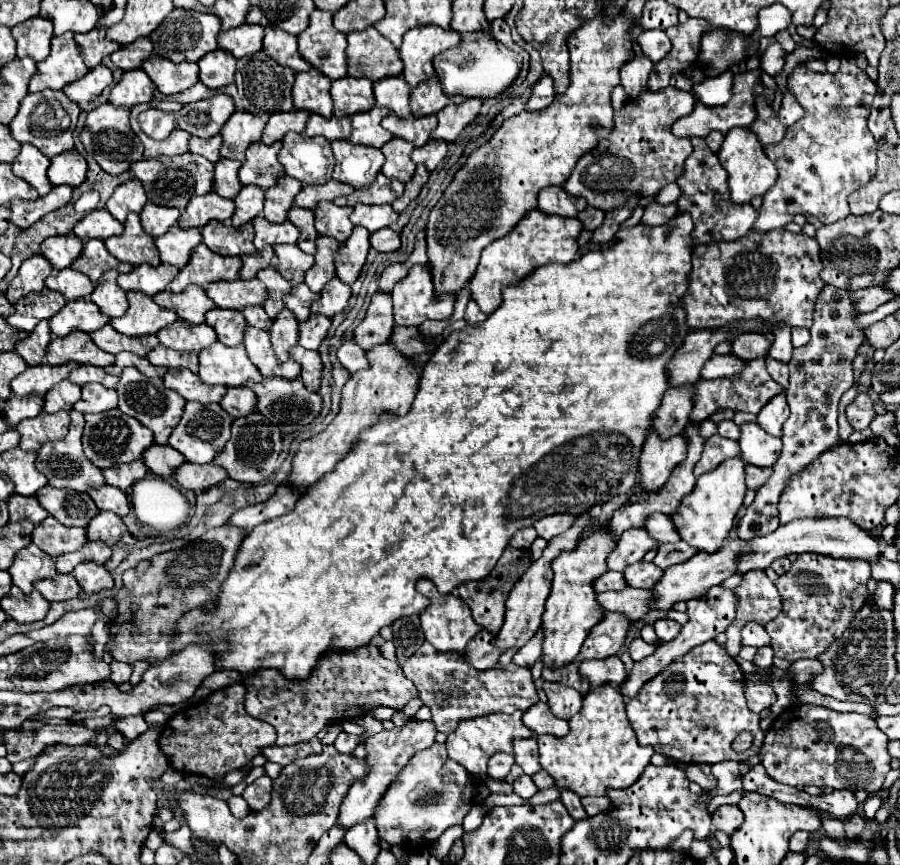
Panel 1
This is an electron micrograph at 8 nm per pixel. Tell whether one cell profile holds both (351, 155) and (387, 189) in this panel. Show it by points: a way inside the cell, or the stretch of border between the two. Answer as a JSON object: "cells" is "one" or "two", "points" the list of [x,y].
{"cells":"two","points":[[355,189],[365,188],[366,186],[373,184],[374,180],[376,180],[376,178],[378,177],[378,174],[381,173]]}

